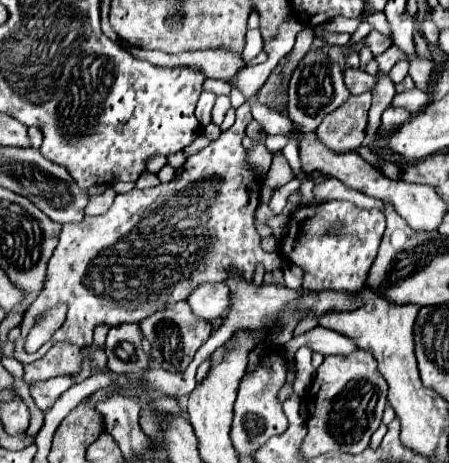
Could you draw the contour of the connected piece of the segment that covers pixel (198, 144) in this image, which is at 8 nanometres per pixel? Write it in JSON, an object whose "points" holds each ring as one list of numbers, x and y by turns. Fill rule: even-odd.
{"points":[[200,134,190,145,183,149,183,152,186,157,189,157,208,146,209,143,210,141,205,136,201,136]]}

